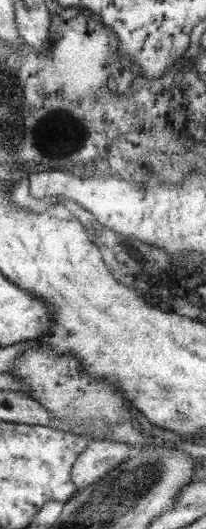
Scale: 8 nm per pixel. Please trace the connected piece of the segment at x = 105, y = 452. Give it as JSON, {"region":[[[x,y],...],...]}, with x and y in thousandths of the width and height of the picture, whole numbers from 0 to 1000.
{"region":[[[447,828],[417,853],[350,885],[345,905],[393,928],[476,911],[524,892],[544,892],[544,885],[573,885],[583,877],[602,877],[641,860],[641,847],[612,837]]]}

